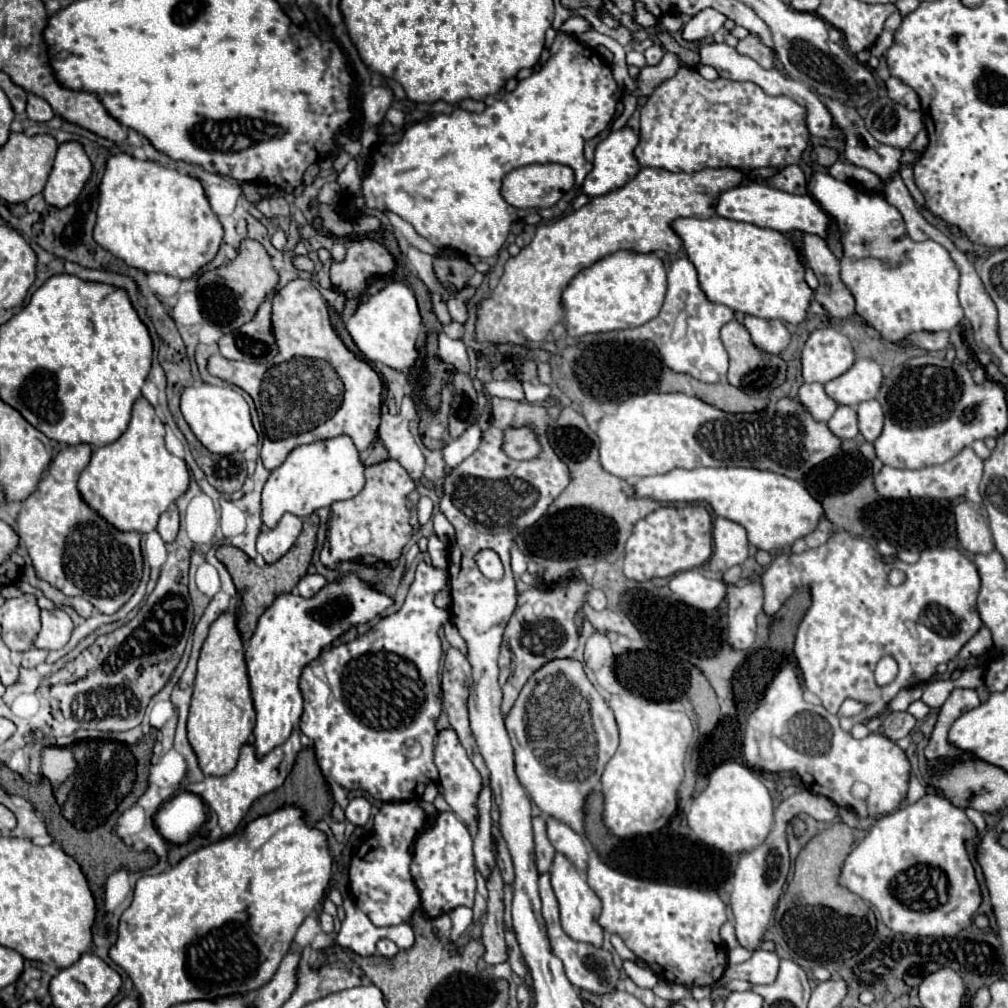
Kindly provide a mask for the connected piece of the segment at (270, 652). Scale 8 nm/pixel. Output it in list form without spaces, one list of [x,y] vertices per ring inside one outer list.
[[[347,575],[337,579],[337,583],[325,585],[311,599],[285,593],[273,601],[273,605],[261,615],[257,629],[245,649],[251,697],[257,713],[253,729],[253,747],[257,757],[263,757],[277,745],[285,743],[293,727],[299,723],[299,717],[303,713],[303,697],[299,691],[299,677],[303,673],[303,667],[309,661],[317,659],[323,647],[331,645],[351,625],[367,623],[391,605],[393,599],[377,593],[357,575]]]

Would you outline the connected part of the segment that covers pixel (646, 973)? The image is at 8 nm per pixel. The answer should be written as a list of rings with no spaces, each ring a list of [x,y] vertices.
[[[625,961],[623,963],[623,971],[639,985],[639,987],[653,987],[657,983],[657,977],[651,969],[643,969],[643,967],[637,967],[633,961]]]

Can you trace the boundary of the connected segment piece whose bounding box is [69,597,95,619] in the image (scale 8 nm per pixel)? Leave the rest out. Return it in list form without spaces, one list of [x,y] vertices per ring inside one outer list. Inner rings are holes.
[[[71,597],[69,601],[71,601],[73,609],[75,609],[81,617],[85,617],[85,619],[87,619],[87,617],[91,617],[91,615],[93,615],[93,609],[95,609],[95,607],[93,607],[87,599],[83,599],[83,597]]]

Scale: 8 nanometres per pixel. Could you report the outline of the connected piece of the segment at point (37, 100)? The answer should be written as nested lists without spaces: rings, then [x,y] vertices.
[[[29,95],[29,99],[27,99],[27,117],[31,119],[31,121],[37,121],[37,123],[47,123],[49,119],[53,119],[53,109],[51,109],[51,105],[45,101],[45,99],[41,99],[41,97],[37,97],[37,95]]]

